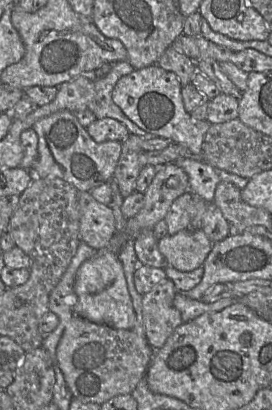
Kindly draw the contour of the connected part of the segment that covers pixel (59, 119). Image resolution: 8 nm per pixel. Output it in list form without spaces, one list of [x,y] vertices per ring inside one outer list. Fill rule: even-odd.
[[[63,110],[38,120],[32,127],[38,135],[38,159],[32,172],[40,178],[60,178],[79,191],[90,191],[113,179],[121,155],[119,141],[98,143],[77,120],[75,113]]]

